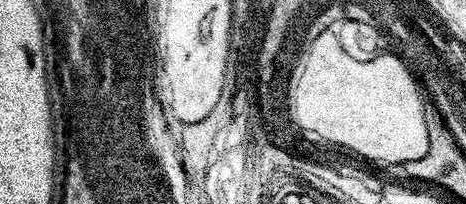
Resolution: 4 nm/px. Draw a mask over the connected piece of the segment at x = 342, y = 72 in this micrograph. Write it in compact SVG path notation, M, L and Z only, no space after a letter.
M335 31L317 35L305 51L305 64L295 72L295 109L296 127L304 134L312 133L331 145L352 149L359 157L368 157L371 163L401 163L426 158L430 151L429 132L426 131L425 110L422 107L421 86L415 74L407 68L402 56L394 52L383 53L362 61L354 57L352 50L338 42Z

